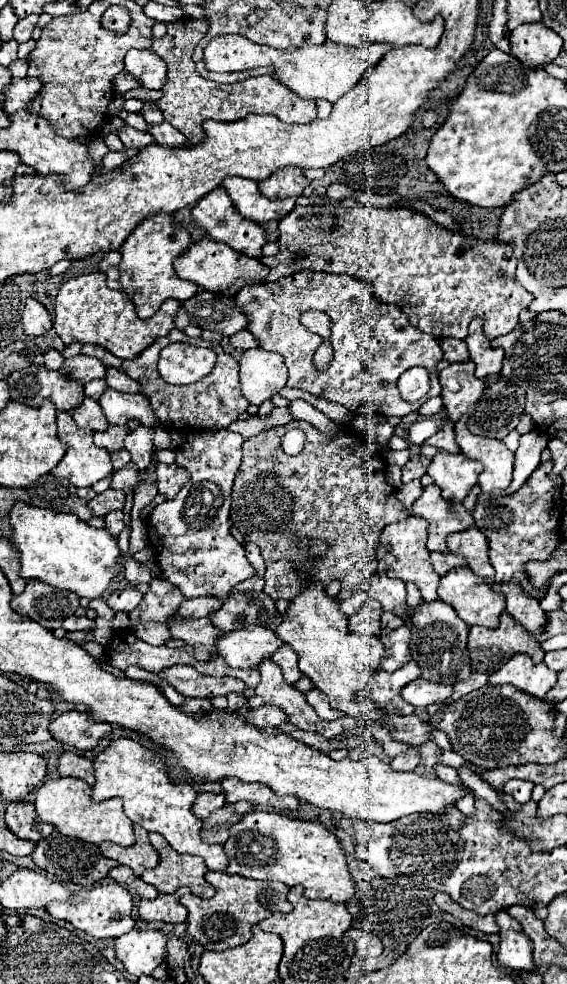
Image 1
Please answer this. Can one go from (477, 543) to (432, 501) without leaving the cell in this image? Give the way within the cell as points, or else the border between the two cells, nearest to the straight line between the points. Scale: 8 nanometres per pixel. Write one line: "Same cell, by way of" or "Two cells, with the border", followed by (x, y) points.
Two cells, with the border (449, 552), (447, 546), (447, 538), (450, 535), (453, 535), (454, 533), (467, 531), (470, 527), (475, 526)

